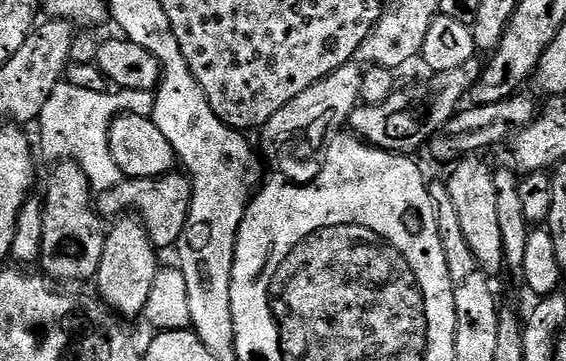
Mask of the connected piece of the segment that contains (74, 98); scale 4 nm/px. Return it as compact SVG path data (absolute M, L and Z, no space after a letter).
M60 82L53 94L49 94L49 102L41 110L37 121L39 140L43 143L43 152L51 162L73 160L85 170L85 178L89 178L92 193L108 192L122 184L125 177L110 153L110 126L123 113L151 117L155 105L154 92L141 90L85 90L81 86L73 86Z

